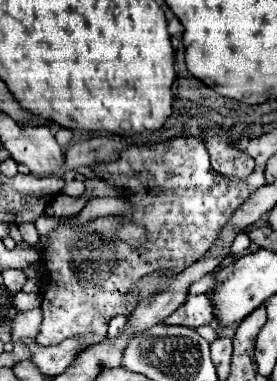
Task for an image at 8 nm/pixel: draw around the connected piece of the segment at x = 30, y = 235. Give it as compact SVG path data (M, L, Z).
M20 224L18 228L20 228L20 232L22 232L22 238L24 238L30 246L36 246L36 244L38 244L40 236L38 236L38 232L36 232L34 224Z

